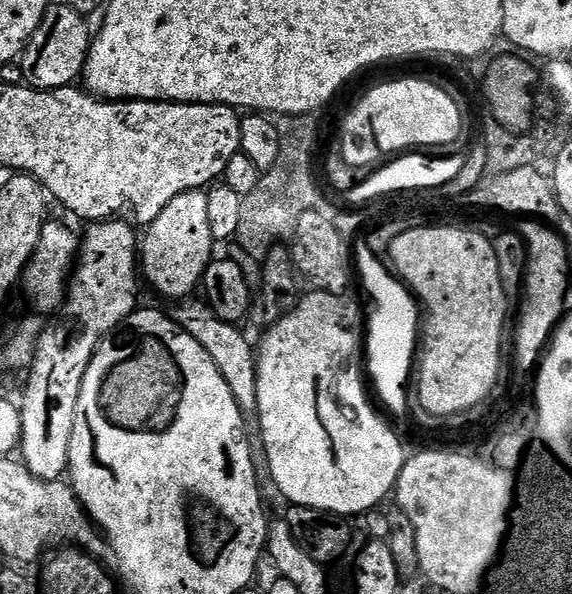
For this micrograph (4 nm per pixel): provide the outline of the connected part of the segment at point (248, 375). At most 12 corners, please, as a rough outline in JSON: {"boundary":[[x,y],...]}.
{"boundary":[[188,299],[174,320],[214,359],[245,422],[258,411],[258,353],[231,321]]}

